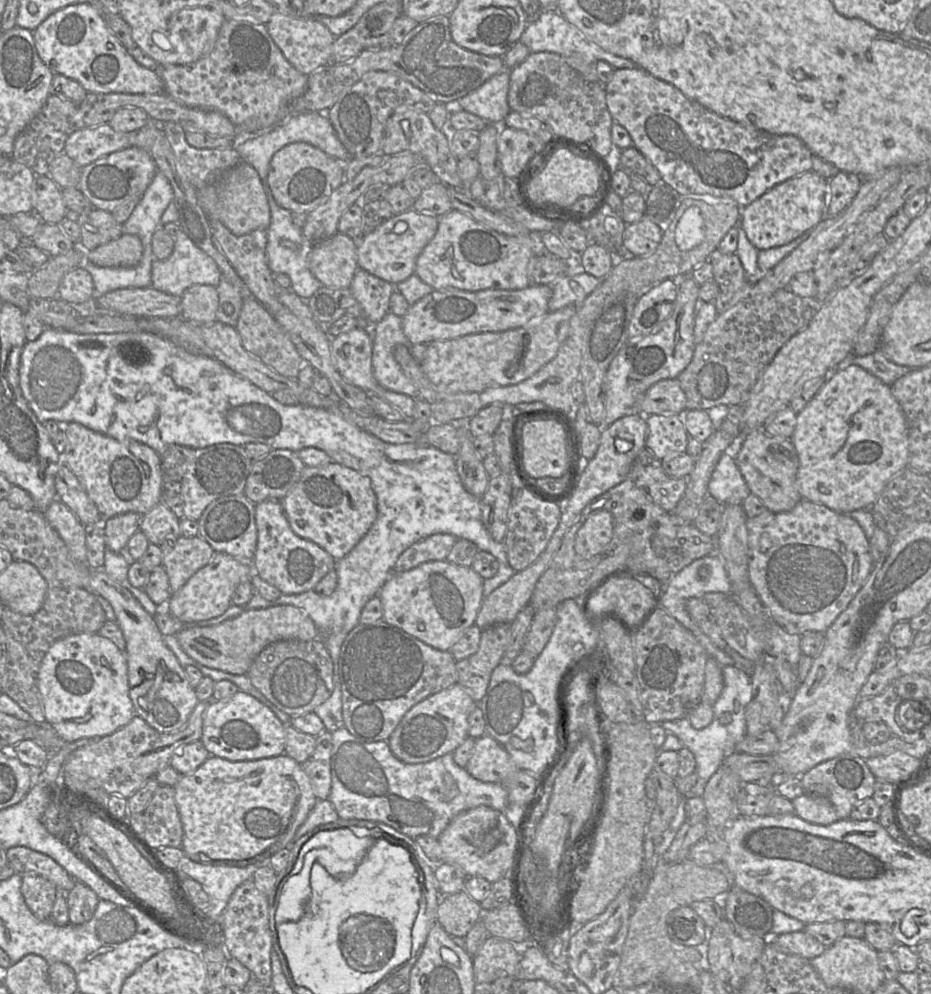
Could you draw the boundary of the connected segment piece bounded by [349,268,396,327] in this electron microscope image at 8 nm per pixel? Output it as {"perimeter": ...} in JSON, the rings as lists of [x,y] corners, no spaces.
{"perimeter":[[[360,268],[356,271],[349,289],[372,327],[390,311],[390,297],[396,290],[392,283]]]}

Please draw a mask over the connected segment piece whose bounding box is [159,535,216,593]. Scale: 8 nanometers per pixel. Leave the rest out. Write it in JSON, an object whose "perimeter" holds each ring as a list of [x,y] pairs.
{"perimeter":[[[199,535],[179,536],[162,545],[162,566],[168,578],[171,592],[178,591],[199,569],[206,566],[216,552]]]}

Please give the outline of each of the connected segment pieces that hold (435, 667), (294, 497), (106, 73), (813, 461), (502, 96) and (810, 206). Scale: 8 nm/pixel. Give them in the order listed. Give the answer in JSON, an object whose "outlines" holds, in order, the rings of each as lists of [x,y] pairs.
{"outlines":[[[[383,619],[358,623],[345,637],[339,655],[344,727],[364,741],[382,741],[390,737],[403,716],[428,696],[457,683],[456,660],[450,651],[433,648]]],[[[335,462],[318,467],[305,466],[298,481],[280,502],[293,532],[316,543],[335,561],[357,545],[378,513],[370,478]]],[[[90,3],[72,4],[54,12],[33,31],[33,37],[44,64],[55,74],[77,81],[88,93],[164,93],[158,72],[136,62]]],[[[855,364],[829,374],[819,391],[796,414],[796,425],[789,439],[799,460],[796,483],[802,499],[839,513],[870,508],[888,481],[907,468],[908,433],[904,413],[890,387]]],[[[503,69],[479,88],[456,102],[456,107],[475,114],[488,124],[503,125],[509,114],[508,91],[510,70]]],[[[810,170],[779,183],[742,208],[739,226],[758,250],[785,245],[811,231],[825,216],[828,181]]]]}

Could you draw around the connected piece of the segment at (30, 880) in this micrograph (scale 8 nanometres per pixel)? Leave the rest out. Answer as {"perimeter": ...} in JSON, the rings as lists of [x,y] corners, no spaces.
{"perimeter":[[[23,874],[21,880],[21,893],[29,910],[40,920],[50,919],[56,886],[38,874]]]}

